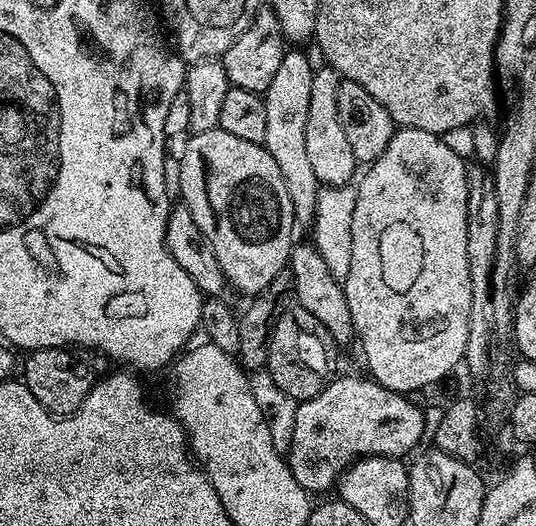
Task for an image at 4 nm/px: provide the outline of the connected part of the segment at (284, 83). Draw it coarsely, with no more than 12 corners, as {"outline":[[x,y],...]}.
{"outline":[[285,50],[262,92],[266,141],[297,224],[322,185],[306,153],[314,63]]}

